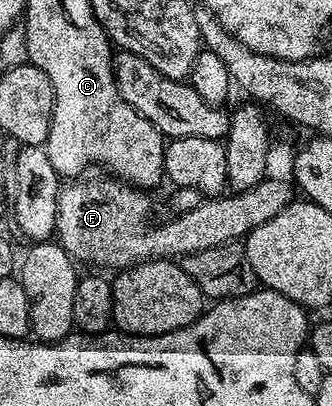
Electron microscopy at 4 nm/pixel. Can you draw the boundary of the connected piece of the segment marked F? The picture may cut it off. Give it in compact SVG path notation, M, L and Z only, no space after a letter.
M82 175L62 184L57 203L56 240L74 262L102 265L120 271L144 261L180 259L211 247L228 245L244 238L255 227L275 219L295 200L295 189L288 180L266 176L255 187L242 193L217 195L202 200L195 211L177 213L170 221L153 222L153 201L148 192L113 175Z

